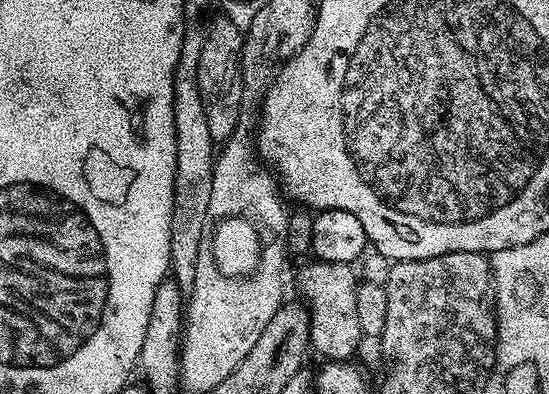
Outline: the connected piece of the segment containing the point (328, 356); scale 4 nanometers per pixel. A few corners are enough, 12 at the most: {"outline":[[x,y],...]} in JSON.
{"outline":[[349,263],[298,271],[310,346],[353,360],[364,342]]}

